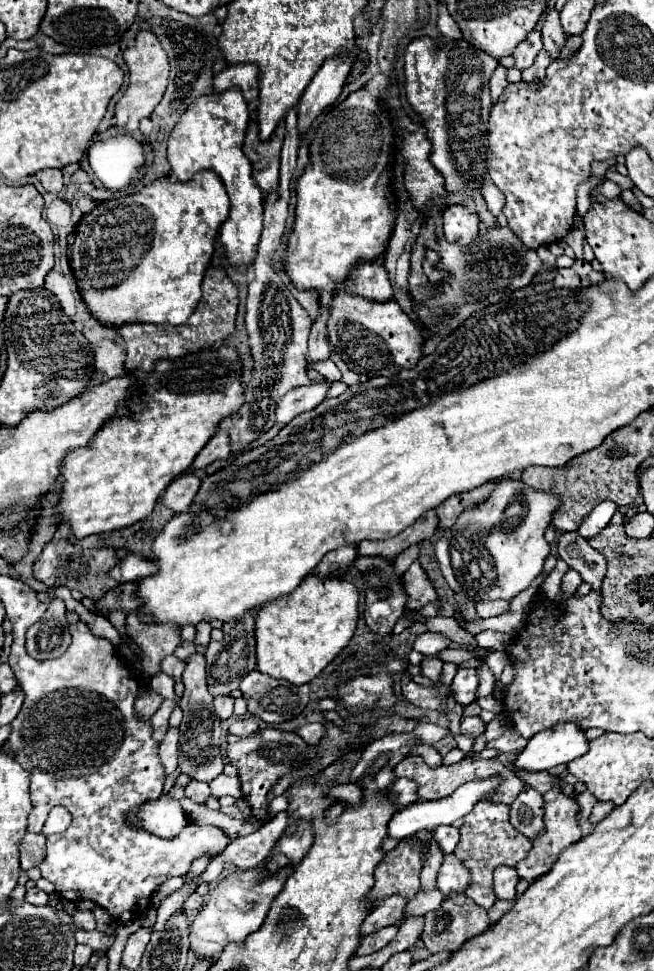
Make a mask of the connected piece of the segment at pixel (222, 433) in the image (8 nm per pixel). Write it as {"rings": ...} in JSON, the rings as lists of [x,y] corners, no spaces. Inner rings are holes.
{"rings":[[[219,429],[215,437],[201,449],[187,473],[193,473],[193,469],[205,469],[217,459],[229,459],[229,433],[225,429]]]}

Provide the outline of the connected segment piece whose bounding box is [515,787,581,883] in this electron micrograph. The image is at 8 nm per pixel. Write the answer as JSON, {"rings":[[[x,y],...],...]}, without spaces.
{"rings":[[[557,787],[549,789],[543,797],[545,797],[545,833],[531,839],[533,847],[531,847],[529,855],[525,859],[521,859],[521,863],[515,865],[519,879],[525,879],[527,883],[533,883],[541,875],[545,875],[549,871],[549,867],[553,867],[553,863],[559,859],[561,851],[581,839],[581,829],[579,829],[579,811],[581,811],[581,807],[575,801],[575,797],[565,795]]]}

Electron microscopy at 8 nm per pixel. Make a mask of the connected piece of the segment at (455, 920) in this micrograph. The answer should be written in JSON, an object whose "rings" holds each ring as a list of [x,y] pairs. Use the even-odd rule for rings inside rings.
{"rings":[[[449,895],[449,899],[443,899],[439,909],[429,911],[425,915],[425,931],[423,931],[421,939],[431,953],[457,951],[463,943],[467,943],[471,937],[481,935],[489,927],[491,927],[491,921],[483,907],[473,903],[467,895]]]}

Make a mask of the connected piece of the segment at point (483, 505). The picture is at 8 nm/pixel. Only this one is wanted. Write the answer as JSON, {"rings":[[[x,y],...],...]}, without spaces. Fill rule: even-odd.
{"rings":[[[501,479],[489,499],[465,509],[435,545],[437,561],[453,593],[477,603],[487,599],[511,601],[525,591],[551,553],[545,531],[559,507],[561,501],[553,493],[525,487],[521,481]]]}

